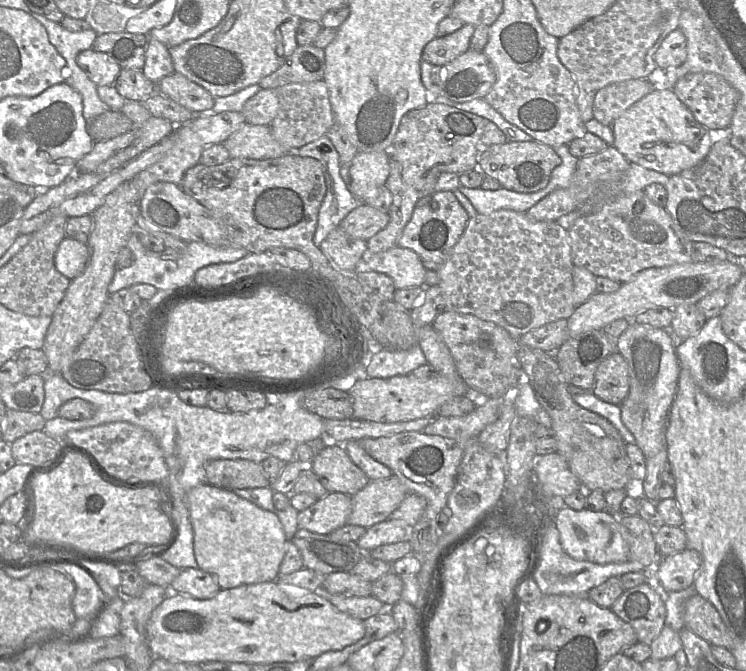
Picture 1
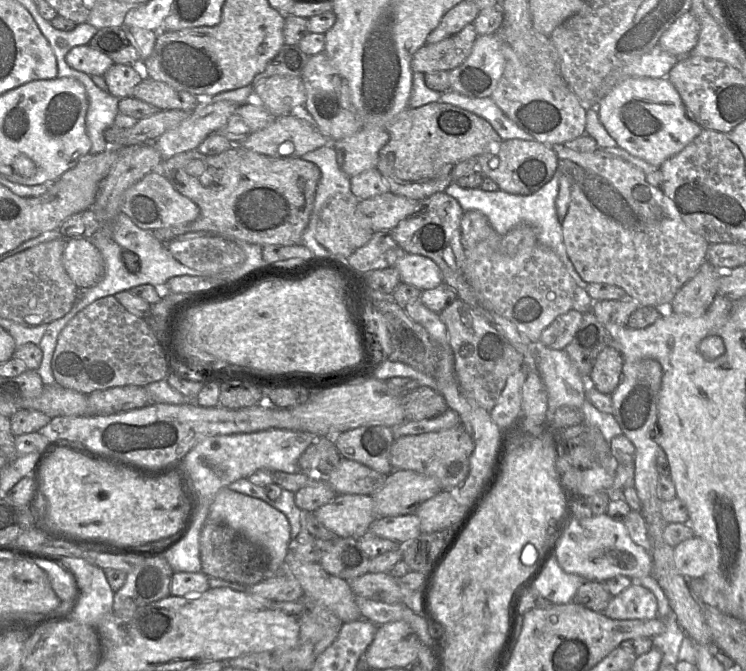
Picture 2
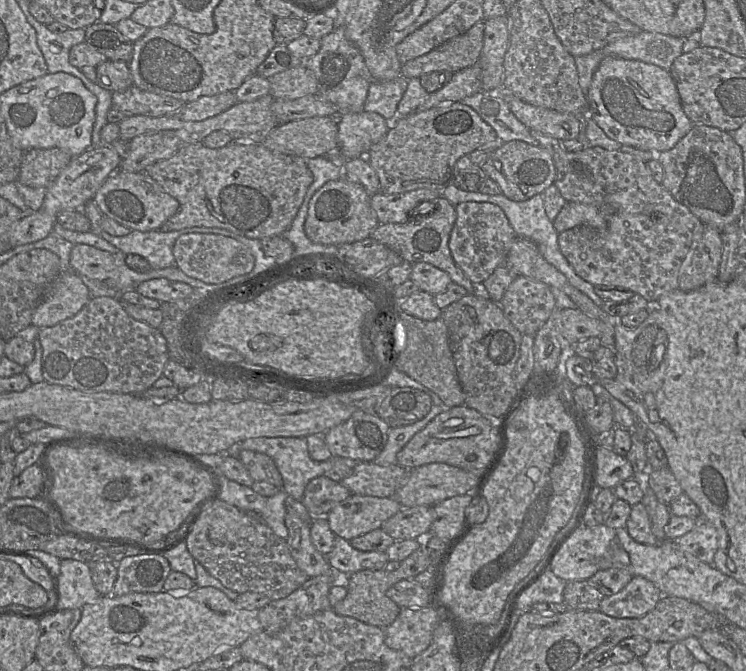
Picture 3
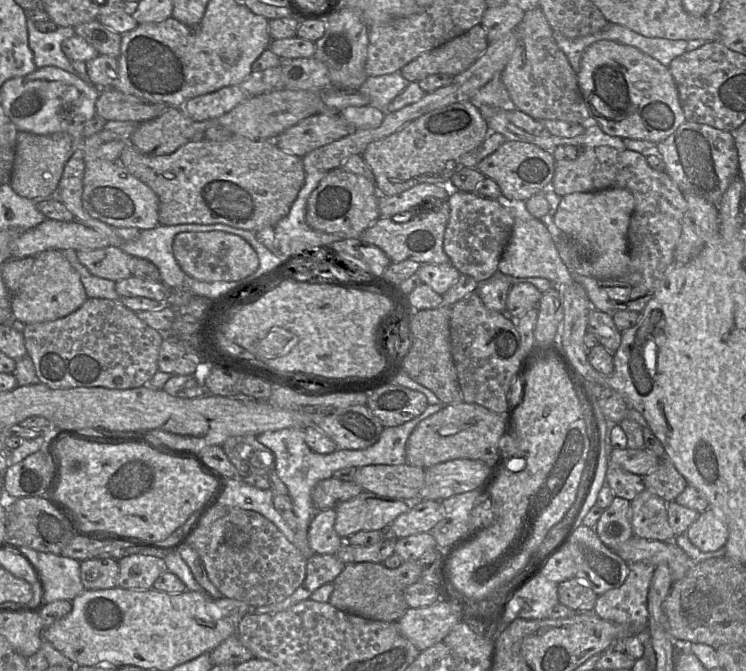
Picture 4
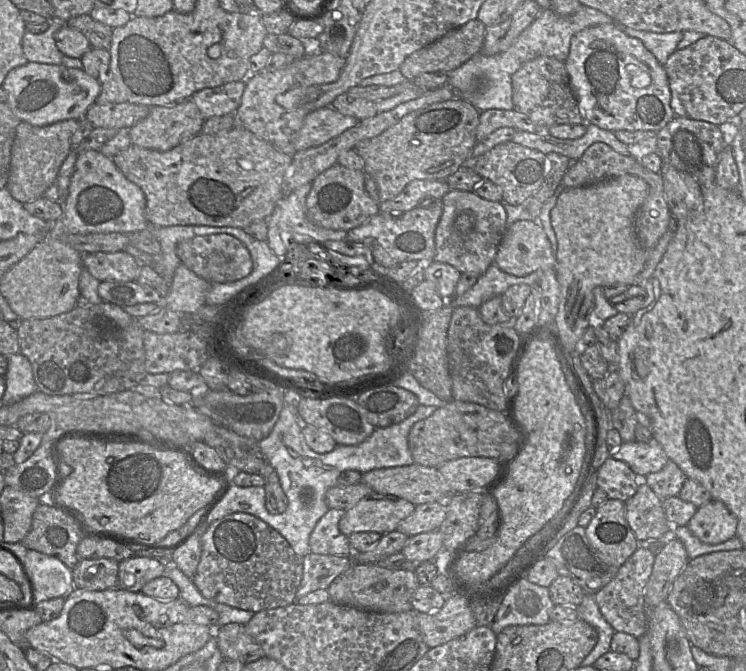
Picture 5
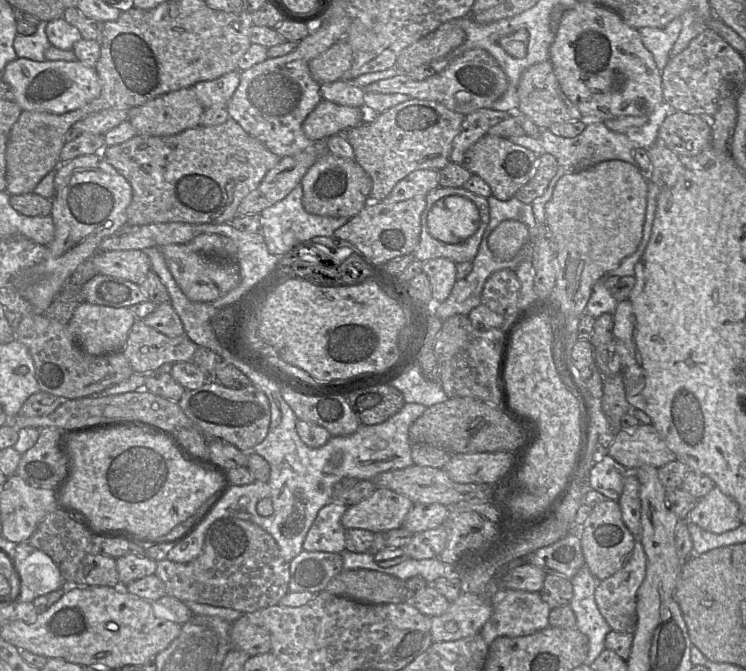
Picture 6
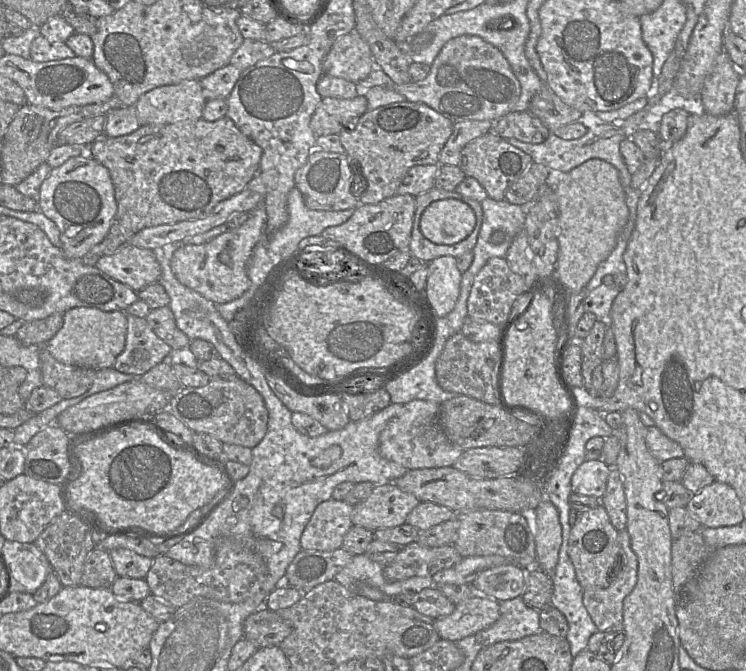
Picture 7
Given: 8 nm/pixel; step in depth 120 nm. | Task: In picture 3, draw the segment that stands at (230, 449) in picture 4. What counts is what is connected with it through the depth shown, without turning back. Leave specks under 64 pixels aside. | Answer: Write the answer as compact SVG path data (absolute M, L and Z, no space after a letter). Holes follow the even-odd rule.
M241 450L238 452L238 459L255 482L268 482L283 489L282 476L269 456L251 450Z

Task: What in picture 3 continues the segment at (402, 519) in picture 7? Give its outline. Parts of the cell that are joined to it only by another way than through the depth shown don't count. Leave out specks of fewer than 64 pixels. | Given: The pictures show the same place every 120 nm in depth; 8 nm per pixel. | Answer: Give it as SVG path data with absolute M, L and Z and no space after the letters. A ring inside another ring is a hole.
M351 494L326 515L335 536L347 541L381 528L382 524L403 507L395 497Z

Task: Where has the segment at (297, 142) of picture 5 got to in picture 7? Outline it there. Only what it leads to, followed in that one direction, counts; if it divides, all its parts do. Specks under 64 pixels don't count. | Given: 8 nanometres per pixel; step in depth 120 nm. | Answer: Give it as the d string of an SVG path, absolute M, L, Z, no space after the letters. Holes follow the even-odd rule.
M363 91L353 99L325 97L311 117L310 128L316 137L338 135L351 127L368 110L368 102Z

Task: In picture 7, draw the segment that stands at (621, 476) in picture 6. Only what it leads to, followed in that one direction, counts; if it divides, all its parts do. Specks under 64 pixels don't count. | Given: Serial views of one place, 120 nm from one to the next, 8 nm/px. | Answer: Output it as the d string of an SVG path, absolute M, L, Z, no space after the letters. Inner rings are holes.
M602 460L584 461L572 476L572 493L601 499L606 491L610 469Z

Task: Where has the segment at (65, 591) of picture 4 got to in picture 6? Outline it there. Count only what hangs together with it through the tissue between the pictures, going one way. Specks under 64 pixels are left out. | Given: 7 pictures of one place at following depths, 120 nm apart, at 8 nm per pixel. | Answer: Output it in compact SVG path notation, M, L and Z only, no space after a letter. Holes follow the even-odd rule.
M27 542L16 545L13 558L21 580L19 601L32 602L64 586L64 579L52 559Z

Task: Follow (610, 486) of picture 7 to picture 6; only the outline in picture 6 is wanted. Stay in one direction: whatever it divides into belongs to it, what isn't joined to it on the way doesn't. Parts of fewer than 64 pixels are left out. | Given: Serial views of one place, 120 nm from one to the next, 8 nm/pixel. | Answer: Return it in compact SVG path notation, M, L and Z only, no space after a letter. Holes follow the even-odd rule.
M627 470L624 488L618 499L622 519L627 528L639 540L641 533L641 502L639 496L639 482L635 474Z

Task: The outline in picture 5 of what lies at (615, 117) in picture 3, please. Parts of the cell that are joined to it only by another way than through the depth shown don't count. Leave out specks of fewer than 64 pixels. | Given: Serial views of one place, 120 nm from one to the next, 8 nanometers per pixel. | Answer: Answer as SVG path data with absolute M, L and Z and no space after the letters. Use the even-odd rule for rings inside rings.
M614 23L588 27L571 39L569 55L564 62L570 85L586 123L593 123L609 131L654 131L658 133L676 115L671 108L671 92L667 73L643 43L628 36Z

